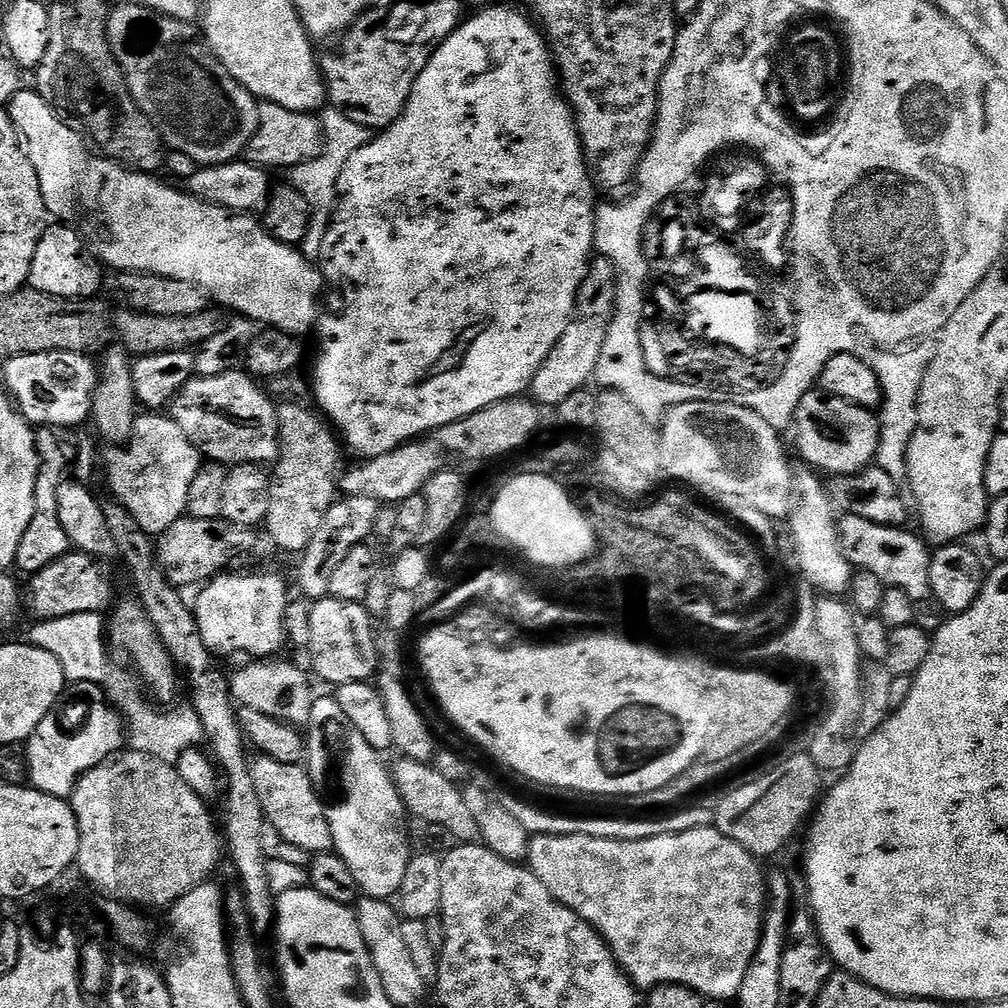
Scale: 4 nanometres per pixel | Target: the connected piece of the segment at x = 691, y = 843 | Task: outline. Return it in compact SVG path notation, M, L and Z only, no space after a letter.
M716 827L686 829L684 832L646 837L638 841L607 840L579 835L533 835L528 841L526 864L558 902L579 914L608 943L613 958L619 962L621 970L628 975L628 979L637 990L651 990L661 988L663 984L677 984L703 996L708 1002L735 1001L739 997L740 987L746 978L746 970L750 970L750 962L758 950L760 935L764 929L766 872L760 869L761 861L757 857L750 855L742 846L738 846L738 842L726 838L726 834L719 832Z

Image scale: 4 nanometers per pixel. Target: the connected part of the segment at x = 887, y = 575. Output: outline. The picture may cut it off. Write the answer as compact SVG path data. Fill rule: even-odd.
M847 514L841 515L838 520L841 552L853 569L874 574L883 585L902 590L915 602L924 599L927 601L932 595L930 590L932 552L919 535L916 537L914 533L907 532L908 530L904 526L891 528L878 522L866 522L866 518Z

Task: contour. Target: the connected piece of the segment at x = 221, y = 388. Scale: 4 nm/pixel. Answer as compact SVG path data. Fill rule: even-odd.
M233 370L220 376L196 376L177 394L170 405L171 419L200 451L201 457L225 466L237 464L271 465L280 458L280 435L276 429L277 405L259 388L247 371Z

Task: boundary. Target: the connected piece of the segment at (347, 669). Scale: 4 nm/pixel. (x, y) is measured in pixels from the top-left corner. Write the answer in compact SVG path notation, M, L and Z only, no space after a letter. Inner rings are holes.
M330 595L317 599L310 607L306 648L312 655L311 671L331 686L371 681L381 667L382 657L376 644L378 628L372 625L372 616L364 607L363 603L342 602Z

